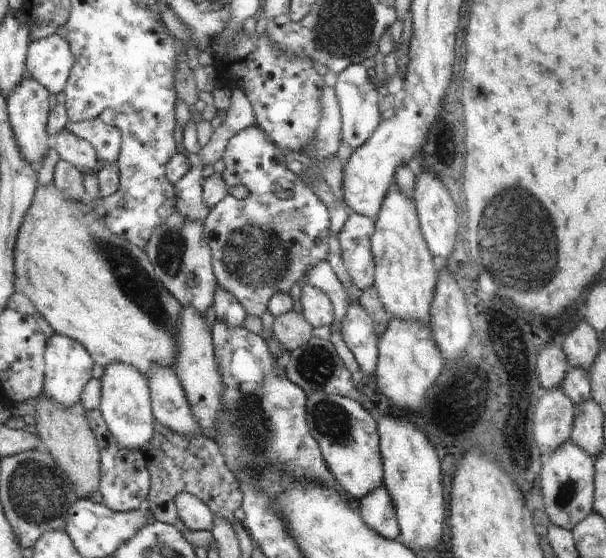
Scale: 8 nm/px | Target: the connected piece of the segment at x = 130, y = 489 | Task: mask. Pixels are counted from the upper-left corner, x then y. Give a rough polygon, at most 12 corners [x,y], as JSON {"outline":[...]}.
{"outline":[[100,409],[87,410],[101,456],[102,504],[144,506],[151,474],[144,453],[120,448]]}

